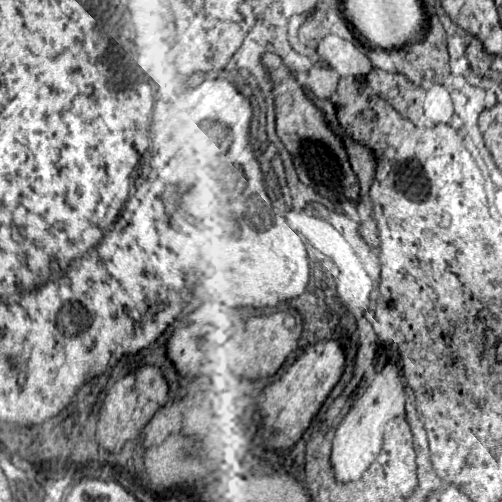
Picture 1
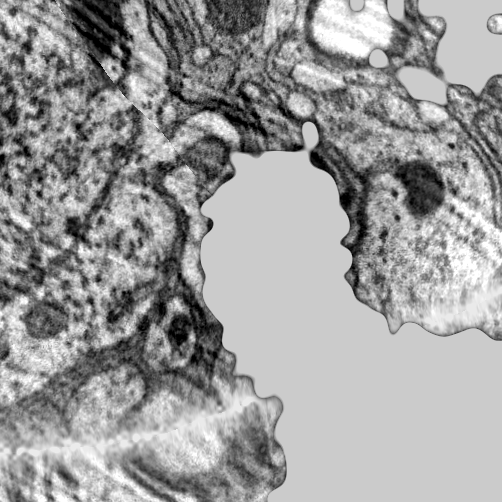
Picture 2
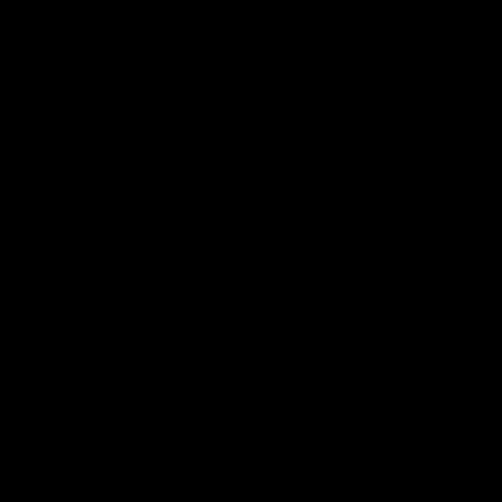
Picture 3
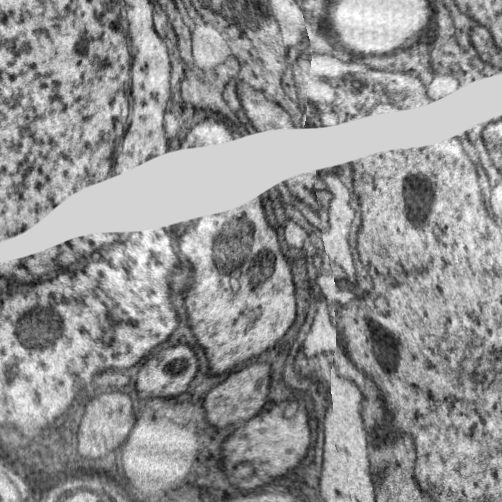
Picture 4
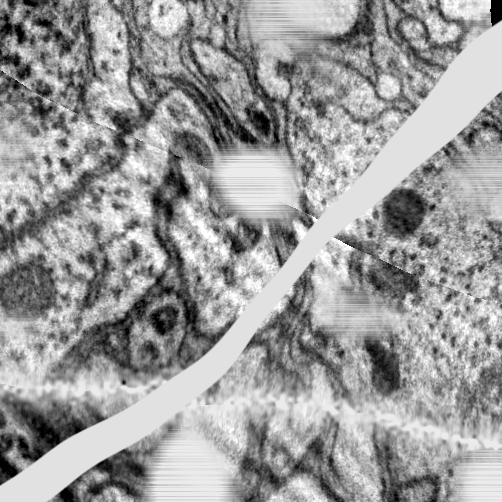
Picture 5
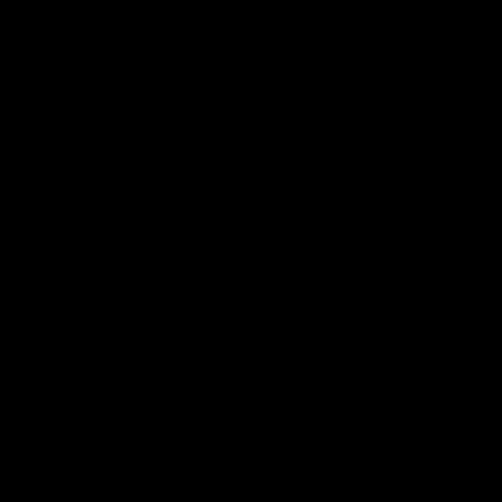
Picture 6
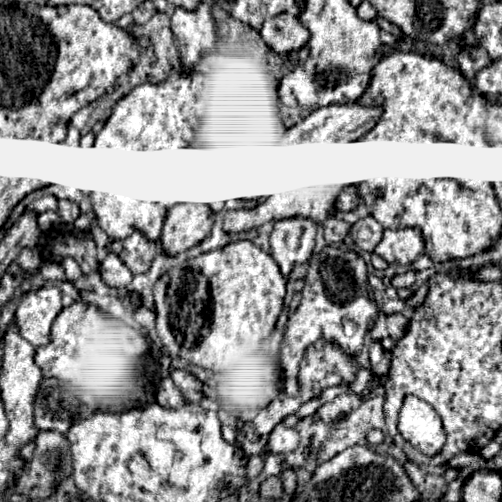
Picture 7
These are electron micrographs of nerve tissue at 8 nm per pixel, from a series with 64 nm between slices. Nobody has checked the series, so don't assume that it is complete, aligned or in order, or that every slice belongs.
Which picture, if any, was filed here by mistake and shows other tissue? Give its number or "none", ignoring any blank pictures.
7

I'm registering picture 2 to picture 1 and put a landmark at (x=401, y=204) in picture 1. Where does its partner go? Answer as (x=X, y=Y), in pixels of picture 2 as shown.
(x=406, y=211)

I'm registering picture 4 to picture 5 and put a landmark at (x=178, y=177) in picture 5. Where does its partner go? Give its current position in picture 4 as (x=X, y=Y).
(x=177, y=255)

